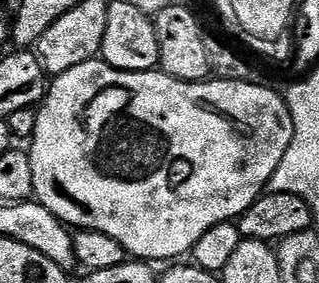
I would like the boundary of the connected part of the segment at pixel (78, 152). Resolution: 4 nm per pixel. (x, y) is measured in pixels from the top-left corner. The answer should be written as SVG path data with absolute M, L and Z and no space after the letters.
M100 57L89 59L83 65L75 65L75 69L67 69L67 73L56 76L48 84L45 98L37 107L35 133L27 147L36 202L51 209L51 213L55 213L55 217L59 217L62 223L70 228L98 231L107 233L107 237L115 237L115 241L119 241L119 245L123 245L125 252L134 260L171 259L169 261L173 261L177 259L176 255L188 256L199 241L199 237L207 233L207 229L220 223L232 223L244 215L248 208L261 198L269 186L275 169L279 169L279 161L283 161L293 140L293 122L288 103L273 90L272 86L260 87L243 81L216 77L204 83L184 83L160 69L120 71L107 65Z

